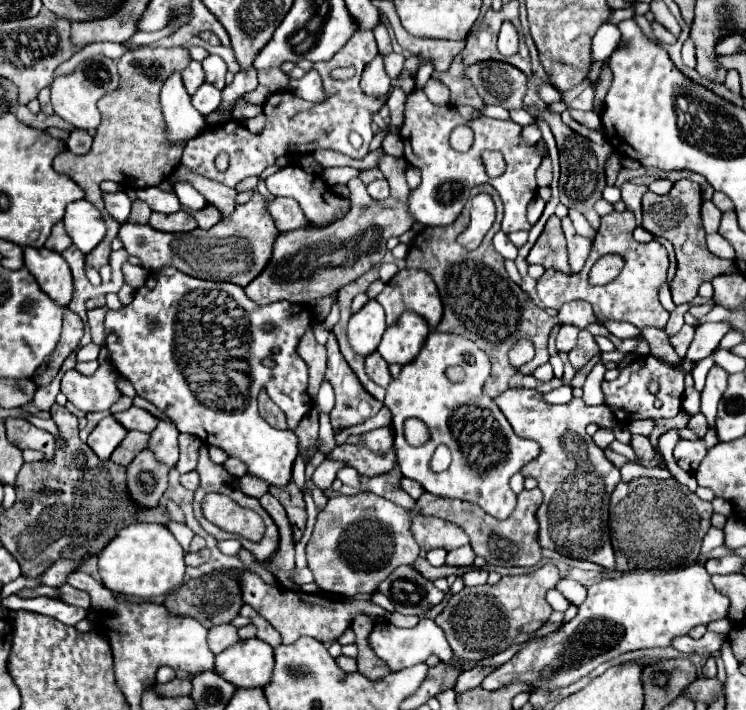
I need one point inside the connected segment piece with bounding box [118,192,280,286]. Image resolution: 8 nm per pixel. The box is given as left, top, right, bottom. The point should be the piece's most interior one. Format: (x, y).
(236, 250)

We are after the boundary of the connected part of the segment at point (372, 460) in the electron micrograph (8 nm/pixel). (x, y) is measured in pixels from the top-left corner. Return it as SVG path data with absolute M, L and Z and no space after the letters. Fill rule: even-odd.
M340 444L338 448L334 448L334 452L328 458L342 460L352 468L356 468L362 476L370 478L392 472L398 462L394 448L390 448L386 454L378 454L366 448L366 444Z

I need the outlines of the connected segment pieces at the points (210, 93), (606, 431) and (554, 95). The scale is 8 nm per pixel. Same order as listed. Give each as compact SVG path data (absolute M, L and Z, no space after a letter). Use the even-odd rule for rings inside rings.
M204 82L204 84L190 96L190 100L192 100L192 106L194 106L202 116L208 116L208 114L212 114L214 110L218 110L218 106L220 106L220 96L222 96L222 92L220 92L218 88L212 88L212 84Z
M598 428L598 432L592 436L596 446L600 448L608 448L614 442L614 432L610 428Z
M542 84L542 86L538 86L538 96L540 96L540 100L544 100L546 104L552 104L552 102L562 100L560 94L558 94L550 84Z

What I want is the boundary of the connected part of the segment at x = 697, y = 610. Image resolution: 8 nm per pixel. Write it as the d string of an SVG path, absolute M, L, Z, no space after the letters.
M702 564L668 570L668 572L664 572L664 570L624 572L624 576L620 576L620 578L606 578L606 580L592 584L588 588L586 600L578 606L578 614L574 620L570 620L558 632L554 632L542 640L534 640L534 642L526 644L526 648L520 654L516 654L510 662L496 668L490 676L486 676L482 680L482 688L492 692L492 690L508 686L516 680L530 682L536 690L540 690L540 688L554 690L560 686L568 686L568 684L576 682L578 678L582 678L584 674L592 672L600 662L608 662L610 658L616 658L620 654L626 654L626 652L632 652L638 648L668 648L674 638L686 636L690 632L690 628L694 628L698 624L708 626L710 622L724 618L728 614L728 608L730 608L730 600L712 586L710 574L706 572L706 568Z

